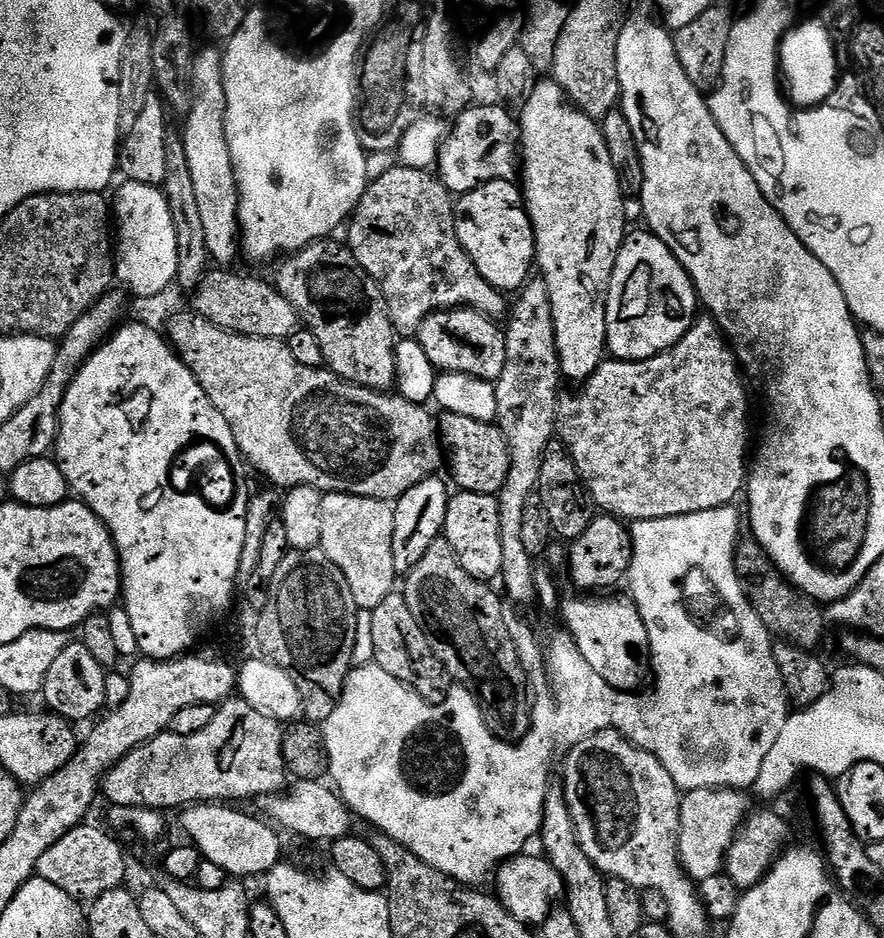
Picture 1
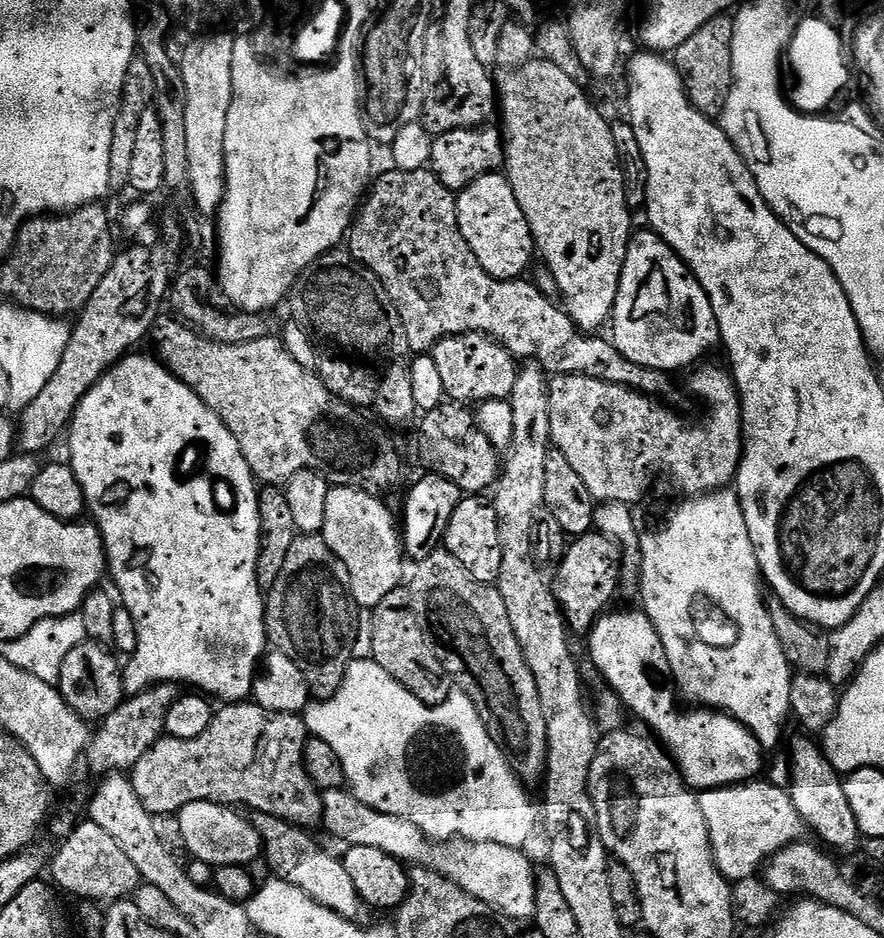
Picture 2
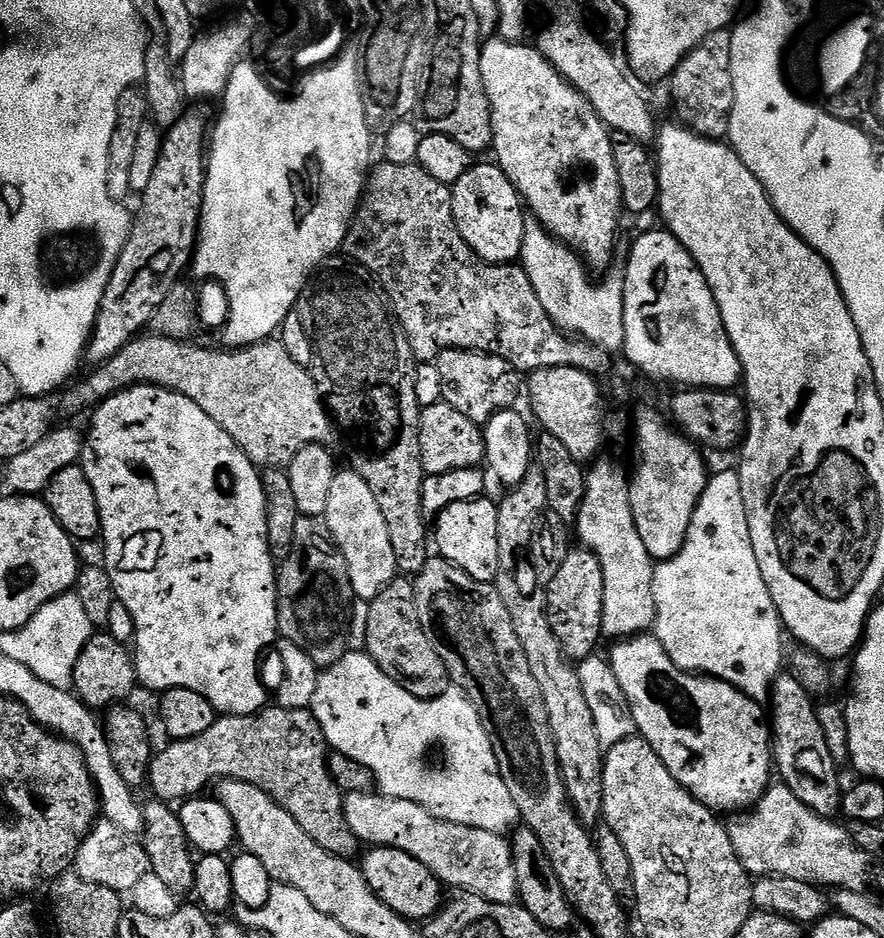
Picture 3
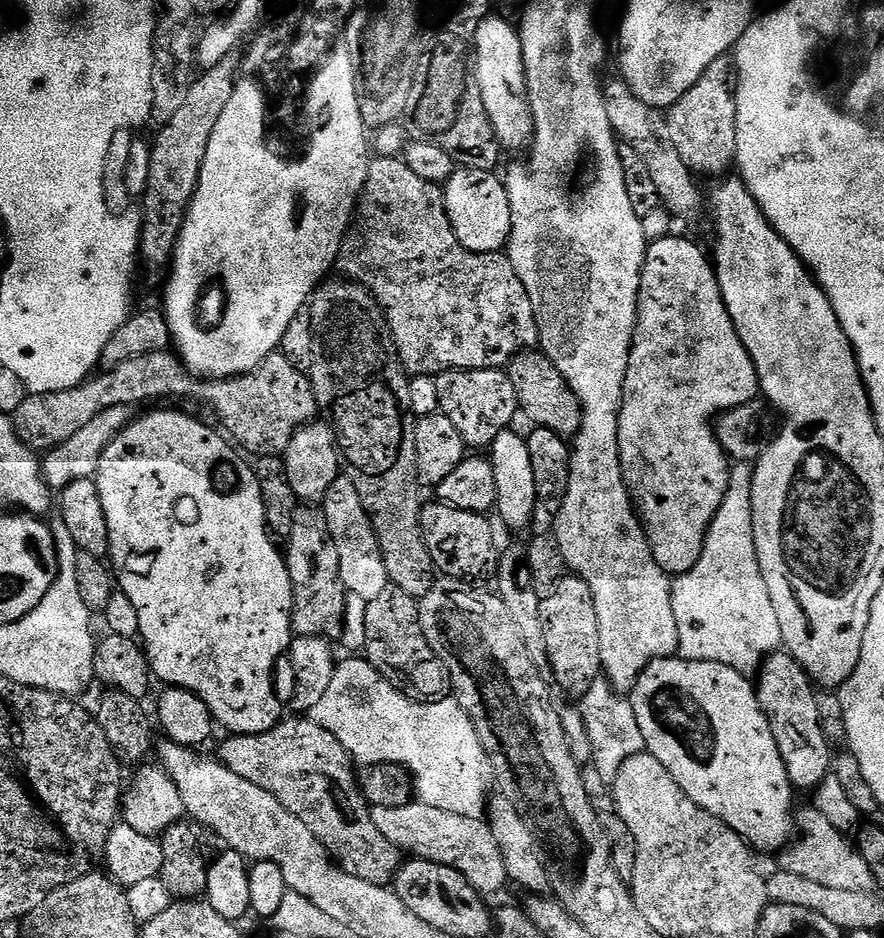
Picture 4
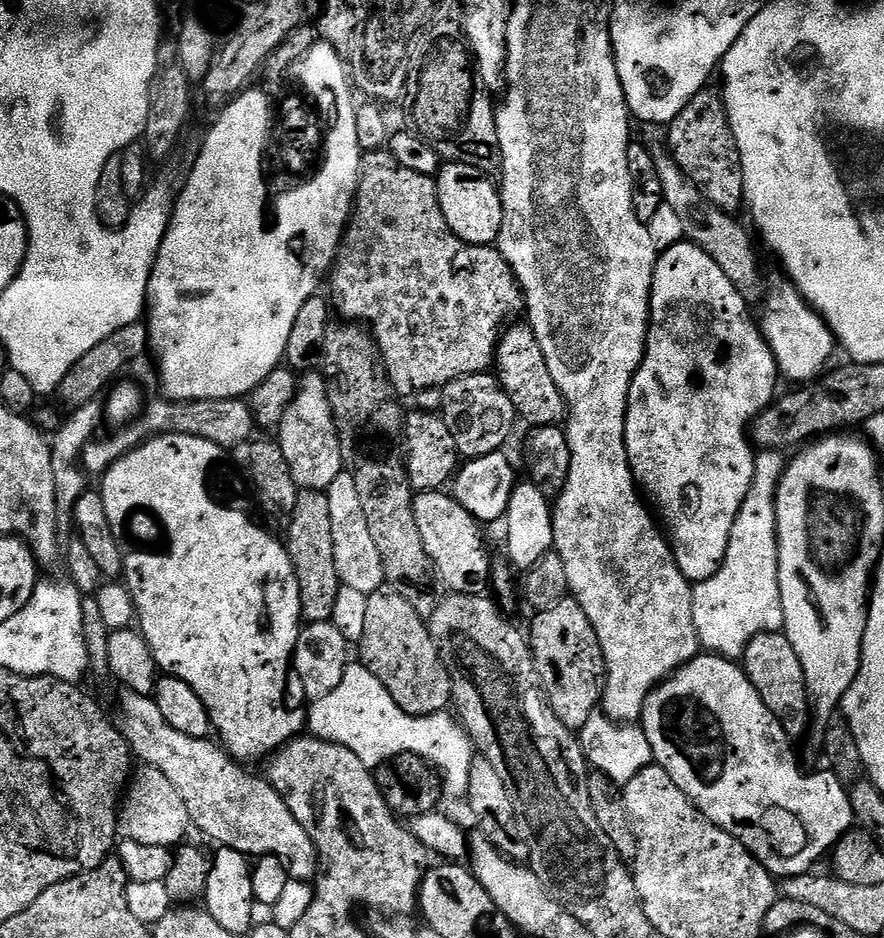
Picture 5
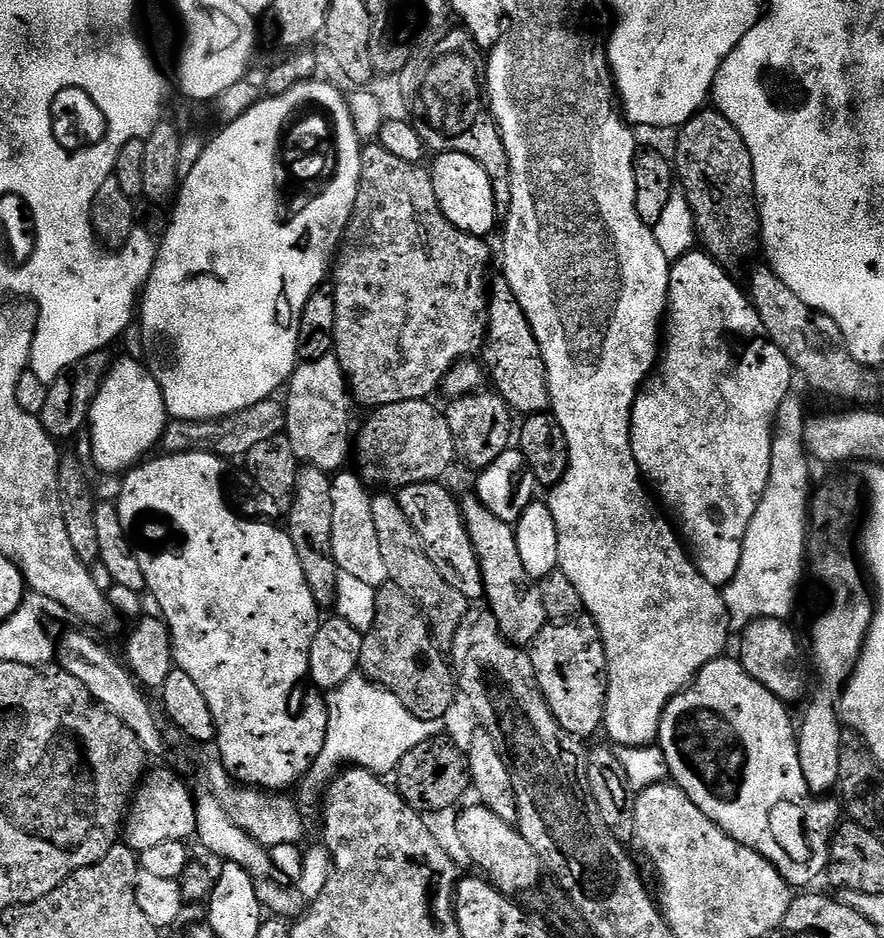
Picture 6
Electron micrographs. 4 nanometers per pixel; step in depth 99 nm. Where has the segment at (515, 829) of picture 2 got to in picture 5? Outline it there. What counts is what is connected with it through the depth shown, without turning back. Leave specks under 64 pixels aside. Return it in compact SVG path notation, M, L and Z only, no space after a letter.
M359 662L349 663L342 682L326 698L311 701L306 712L306 728L320 740L329 740L354 750L368 768L380 767L391 756L411 754L422 756L438 769L442 777L442 788L452 796L467 797L472 781L472 758L474 745L465 732L461 721L447 711L435 712L433 716L411 716L406 714L390 698L386 686L370 674L370 670Z

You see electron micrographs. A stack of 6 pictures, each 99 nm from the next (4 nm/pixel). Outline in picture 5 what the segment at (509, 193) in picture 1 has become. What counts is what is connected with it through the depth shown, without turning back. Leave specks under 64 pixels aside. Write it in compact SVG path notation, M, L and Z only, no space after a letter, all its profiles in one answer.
M448 162L434 179L438 202L452 233L468 244L492 246L499 241L502 230L502 202L499 187L483 175L487 176L475 163Z

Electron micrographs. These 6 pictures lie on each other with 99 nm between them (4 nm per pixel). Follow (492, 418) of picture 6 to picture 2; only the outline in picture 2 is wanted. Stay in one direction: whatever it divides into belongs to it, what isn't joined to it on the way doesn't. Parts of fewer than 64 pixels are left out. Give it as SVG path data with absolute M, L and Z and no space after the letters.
M480 332L447 336L431 350L438 366L445 397L461 406L479 406L485 400L507 400L514 390L518 361L498 341Z

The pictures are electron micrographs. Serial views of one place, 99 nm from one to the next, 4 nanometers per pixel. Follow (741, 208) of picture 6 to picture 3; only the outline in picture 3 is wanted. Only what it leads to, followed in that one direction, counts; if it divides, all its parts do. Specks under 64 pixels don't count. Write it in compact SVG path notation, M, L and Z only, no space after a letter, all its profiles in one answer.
M727 31L700 44L672 74L672 96L680 103L679 119L693 132L710 140L728 136L728 127L734 110L734 74L732 73L732 37Z

